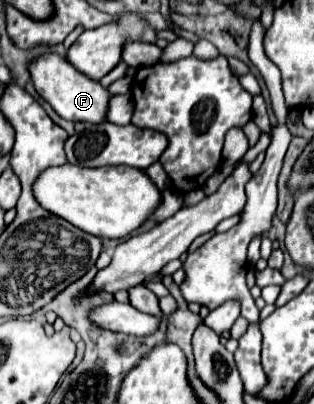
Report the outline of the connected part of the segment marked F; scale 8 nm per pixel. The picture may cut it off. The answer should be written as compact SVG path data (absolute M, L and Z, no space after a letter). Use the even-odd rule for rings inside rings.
M57 54L39 56L29 66L29 72L31 72L31 80L35 84L37 94L45 102L49 102L49 106L61 118L71 122L89 122L89 124L101 124L107 120L109 98L111 98L107 88L103 88L95 80L89 80L87 76L81 76L81 72L77 72L63 56L57 56Z

